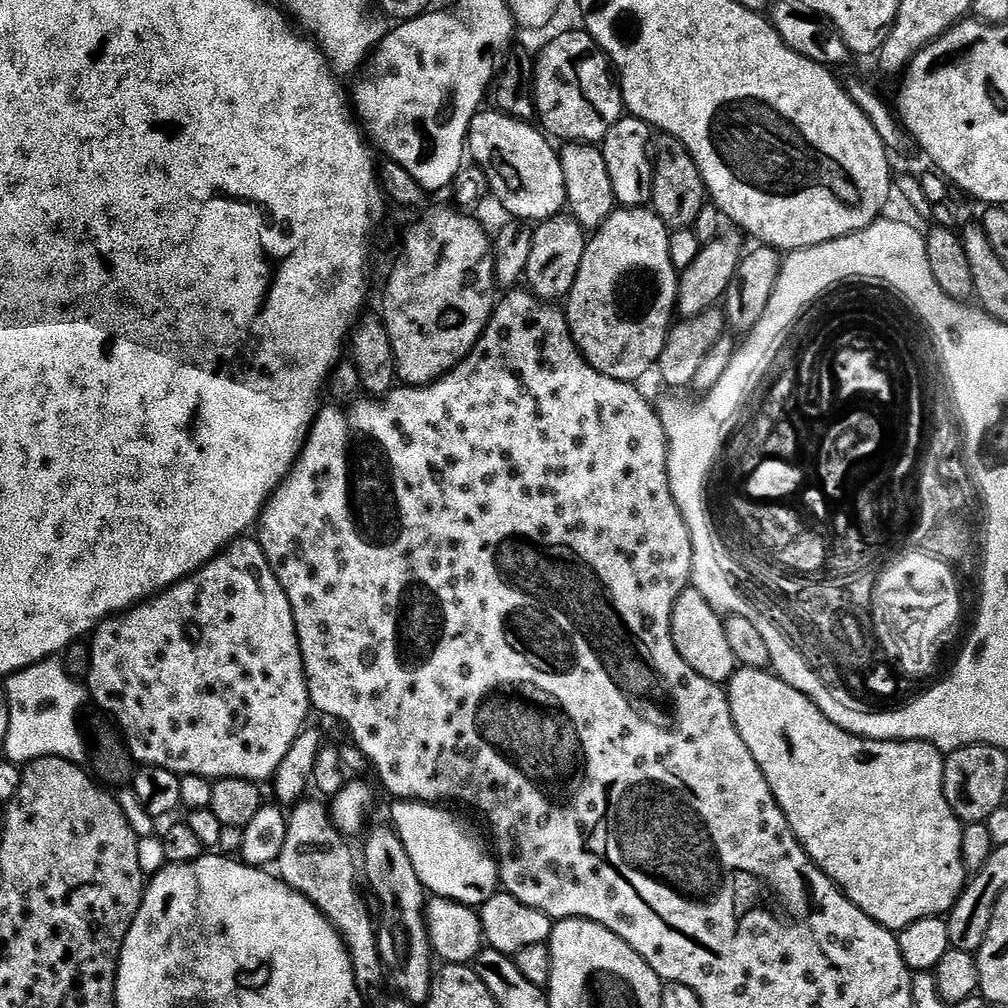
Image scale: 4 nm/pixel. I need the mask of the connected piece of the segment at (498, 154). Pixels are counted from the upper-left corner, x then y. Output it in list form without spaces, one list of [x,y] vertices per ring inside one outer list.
[[[499,110],[488,111],[477,112],[472,120],[466,152],[471,159],[472,156],[476,159],[473,160],[475,167],[483,172],[491,195],[504,205],[513,219],[520,222],[537,224],[559,215],[567,207],[566,178],[562,174],[560,153],[555,147],[552,149],[553,141],[531,123],[518,120],[515,116],[507,116],[505,112]]]

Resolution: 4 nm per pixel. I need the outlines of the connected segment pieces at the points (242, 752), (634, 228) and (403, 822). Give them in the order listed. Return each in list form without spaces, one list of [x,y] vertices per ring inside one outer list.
[[[241,538],[232,541],[220,555],[215,556],[208,564],[200,568],[194,575],[188,576],[185,580],[180,580],[172,588],[167,588],[165,592],[161,592],[147,600],[143,604],[137,604],[136,607],[123,612],[118,616],[111,617],[104,621],[95,632],[91,633],[92,653],[88,656],[88,684],[87,691],[96,699],[96,704],[100,708],[105,708],[107,715],[118,725],[119,731],[124,737],[124,743],[132,751],[133,761],[139,762],[141,765],[149,764],[150,766],[162,766],[166,770],[175,772],[177,776],[205,776],[206,779],[221,780],[222,778],[246,778],[247,780],[255,780],[257,782],[271,781],[277,770],[282,766],[282,758],[286,758],[286,754],[290,751],[290,746],[294,746],[294,742],[298,738],[298,734],[304,731],[309,723],[308,712],[312,708],[312,700],[308,696],[308,683],[304,677],[304,663],[302,662],[302,650],[298,642],[298,634],[294,626],[294,614],[290,602],[286,598],[286,590],[282,590],[282,586],[278,582],[278,578],[274,574],[274,570],[270,570],[270,566],[266,562],[266,554],[261,550],[259,543],[255,539]]]
[[[617,207],[585,243],[582,266],[578,266],[574,290],[570,290],[566,301],[566,315],[578,350],[594,370],[615,380],[635,382],[650,366],[660,363],[662,346],[666,346],[666,338],[674,324],[672,312],[674,316],[677,311],[678,271],[671,261],[670,240],[670,229],[647,207]]]
[[[400,800],[399,802],[393,803],[396,804],[392,808],[392,817],[390,817],[390,823],[393,828],[395,828],[396,833],[400,835],[402,838],[402,846],[406,846],[406,854],[410,854],[410,862],[414,862],[414,870],[418,874],[418,878],[421,882],[424,883],[425,889],[433,897],[442,899],[442,900],[457,900],[460,904],[467,904],[469,906],[479,906],[487,902],[488,899],[491,898],[497,892],[497,890],[501,887],[500,882],[500,866],[499,863],[490,851],[489,845],[488,848],[483,844],[482,841],[479,840],[478,837],[472,833],[472,828],[467,824],[464,820],[459,820],[458,817],[455,816],[452,812],[447,812],[447,807],[441,806],[436,802],[421,802],[418,800]]]

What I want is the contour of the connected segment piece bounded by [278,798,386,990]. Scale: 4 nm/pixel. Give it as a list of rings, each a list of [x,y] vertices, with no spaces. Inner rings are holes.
[[[301,799],[300,803],[291,809],[287,817],[287,828],[285,845],[282,846],[278,859],[278,875],[285,884],[288,884],[296,892],[301,892],[312,905],[325,916],[338,930],[338,934],[344,940],[344,945],[348,948],[348,953],[352,959],[352,969],[354,970],[354,982],[361,990],[376,988],[386,980],[386,969],[384,959],[380,957],[380,938],[378,935],[378,924],[374,919],[374,912],[368,909],[368,904],[364,901],[364,896],[360,893],[360,888],[356,885],[356,872],[358,876],[358,860],[352,857],[352,848],[344,841],[344,836],[335,828],[333,817],[329,809],[324,808],[316,800]]]

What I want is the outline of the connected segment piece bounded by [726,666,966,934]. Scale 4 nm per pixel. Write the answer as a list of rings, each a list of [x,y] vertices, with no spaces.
[[[737,667],[736,673],[726,685],[728,701],[732,717],[736,723],[738,734],[742,734],[742,742],[754,754],[754,762],[762,770],[786,822],[790,822],[790,830],[794,830],[796,843],[803,848],[804,854],[818,865],[837,886],[844,891],[844,896],[862,910],[864,916],[874,918],[883,928],[900,933],[906,926],[918,922],[927,916],[943,917],[955,906],[956,900],[966,885],[966,873],[962,862],[962,834],[964,824],[950,810],[950,802],[946,802],[944,793],[944,761],[945,753],[933,744],[921,740],[871,740],[865,736],[855,736],[842,726],[834,726],[826,714],[810,698],[806,698],[794,686],[782,682],[780,677],[763,668]]]

